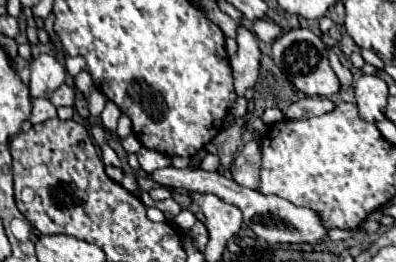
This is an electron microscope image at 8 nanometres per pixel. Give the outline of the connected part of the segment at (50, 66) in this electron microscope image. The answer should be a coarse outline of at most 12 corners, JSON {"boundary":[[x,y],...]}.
{"boundary":[[52,55],[30,63],[30,95],[50,99],[66,67]]}

